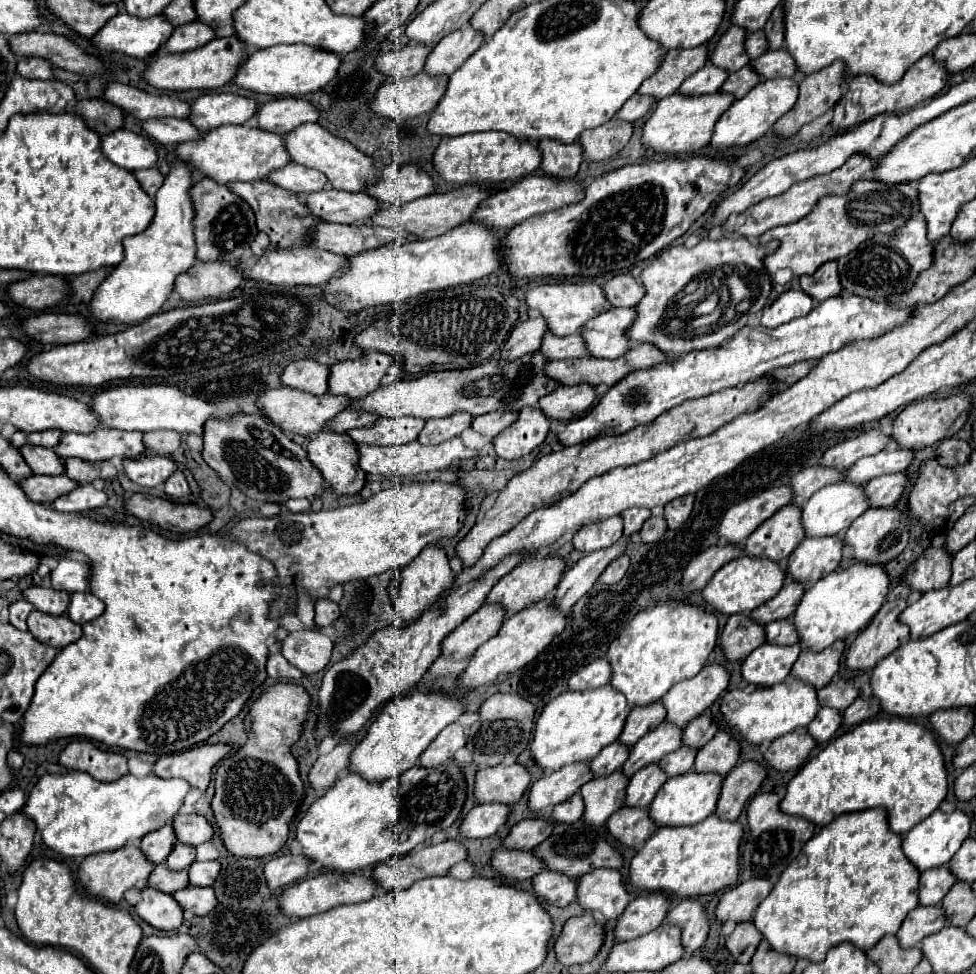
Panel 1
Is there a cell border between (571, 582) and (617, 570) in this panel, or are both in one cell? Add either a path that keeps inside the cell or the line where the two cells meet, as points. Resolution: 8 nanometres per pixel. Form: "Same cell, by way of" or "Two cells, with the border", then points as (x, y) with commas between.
Two cells, with the border (599, 580), (604, 571), (610, 566), (610, 563), (613, 563), (618, 557), (625, 554)

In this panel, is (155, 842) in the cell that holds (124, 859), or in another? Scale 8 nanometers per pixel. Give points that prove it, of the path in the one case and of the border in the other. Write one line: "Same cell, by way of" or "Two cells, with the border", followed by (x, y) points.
Two cells, with the border (138, 843), (139, 846), (142, 848), (142, 851), (144, 851), (144, 854), (146, 854), (146, 857), (156, 865)

